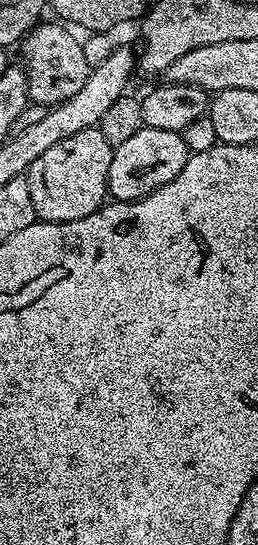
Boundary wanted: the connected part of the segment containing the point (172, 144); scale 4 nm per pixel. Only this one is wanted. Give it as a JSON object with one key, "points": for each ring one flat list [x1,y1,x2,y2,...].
{"points":[[144,127,135,131,127,143,119,143,114,148,108,196,114,201,137,201,147,196,151,191,171,183,171,179,183,171,189,155,189,149,183,143,180,133]]}

